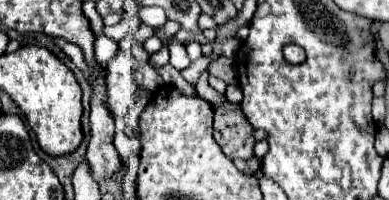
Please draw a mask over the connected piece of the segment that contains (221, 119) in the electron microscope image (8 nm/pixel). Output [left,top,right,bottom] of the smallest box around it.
[214,100,254,160]

